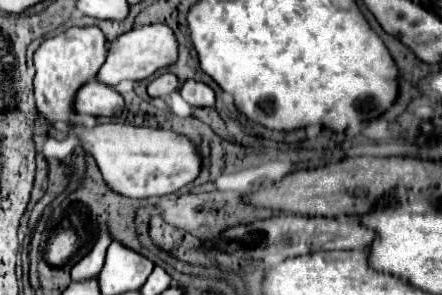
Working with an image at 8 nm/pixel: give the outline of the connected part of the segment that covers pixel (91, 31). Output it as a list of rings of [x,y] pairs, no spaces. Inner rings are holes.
[[[71,26],[65,32],[45,38],[33,54],[35,102],[47,122],[67,122],[73,112],[73,96],[81,84],[95,78],[107,56],[107,38],[97,26]]]

